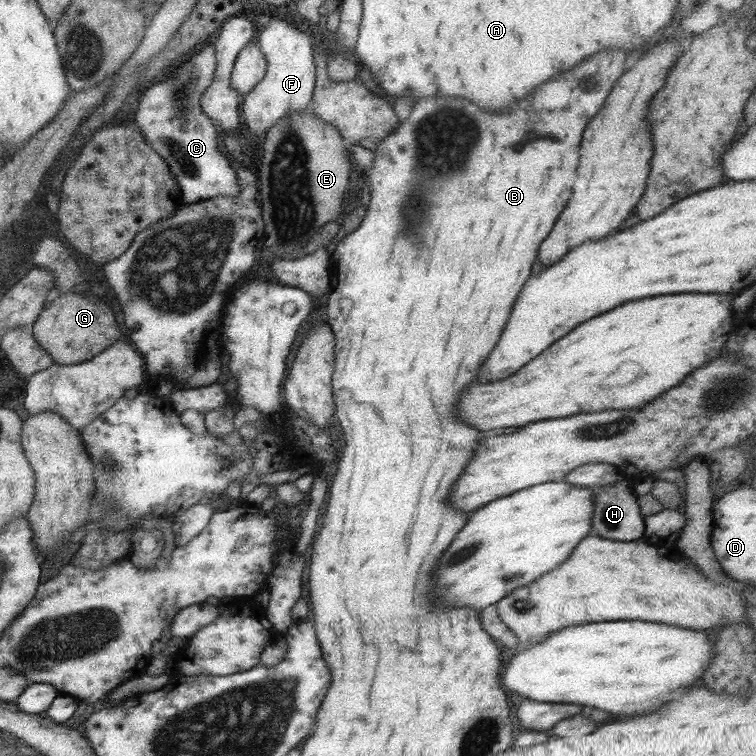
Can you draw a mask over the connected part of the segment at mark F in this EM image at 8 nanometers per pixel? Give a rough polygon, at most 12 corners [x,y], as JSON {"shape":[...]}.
{"shape":[[281,19],[256,30],[263,80],[240,100],[265,135],[310,107],[313,36]]}

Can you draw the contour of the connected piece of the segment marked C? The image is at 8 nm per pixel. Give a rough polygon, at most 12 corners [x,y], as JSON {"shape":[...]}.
{"shape":[[213,38],[143,86],[139,135],[185,205],[239,194],[202,113]]}

